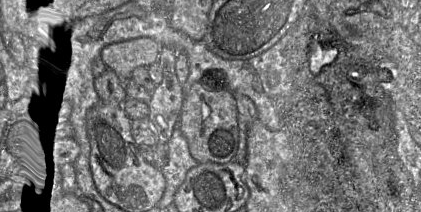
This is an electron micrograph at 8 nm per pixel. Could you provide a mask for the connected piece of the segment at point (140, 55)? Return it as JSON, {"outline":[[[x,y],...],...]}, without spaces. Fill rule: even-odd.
{"outline":[[[141,37],[105,46],[100,53],[100,59],[120,80],[128,80],[132,78],[135,68],[149,67],[158,62],[161,47],[155,40]]]}

